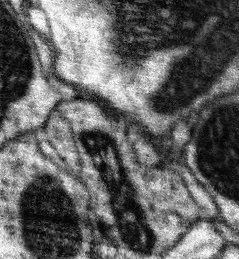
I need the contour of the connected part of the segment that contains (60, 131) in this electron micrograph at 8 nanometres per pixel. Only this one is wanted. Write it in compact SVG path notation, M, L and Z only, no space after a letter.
M58 111L49 114L49 119L41 129L35 131L38 141L48 141L65 160L68 172L80 179L80 157L73 141L71 126Z

